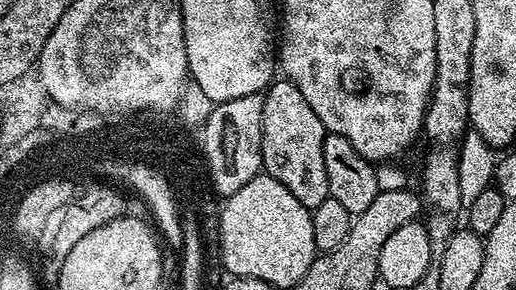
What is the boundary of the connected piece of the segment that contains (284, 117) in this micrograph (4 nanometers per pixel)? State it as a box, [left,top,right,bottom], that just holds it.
[261,77,330,209]

